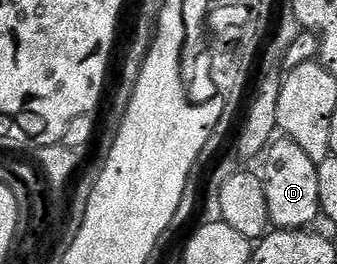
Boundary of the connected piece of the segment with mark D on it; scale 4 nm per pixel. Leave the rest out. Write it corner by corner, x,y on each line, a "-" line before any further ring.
287,139
273,140
265,148
262,160
264,160
262,180
271,224
276,229
308,229
311,221
321,216
316,170
318,162
310,159
310,155
306,155
306,151
298,147
298,143

